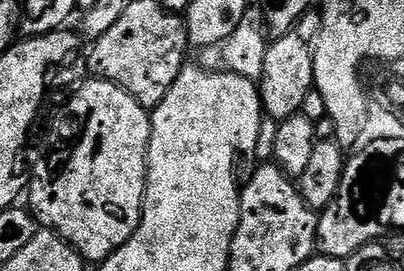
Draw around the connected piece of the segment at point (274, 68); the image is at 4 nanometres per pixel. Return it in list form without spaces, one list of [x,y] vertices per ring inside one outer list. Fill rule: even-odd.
[[[309,17],[302,18],[294,30],[276,36],[266,46],[263,57],[263,73],[259,80],[261,109],[268,118],[286,119],[301,114],[301,106],[313,86],[313,40],[315,23]]]

